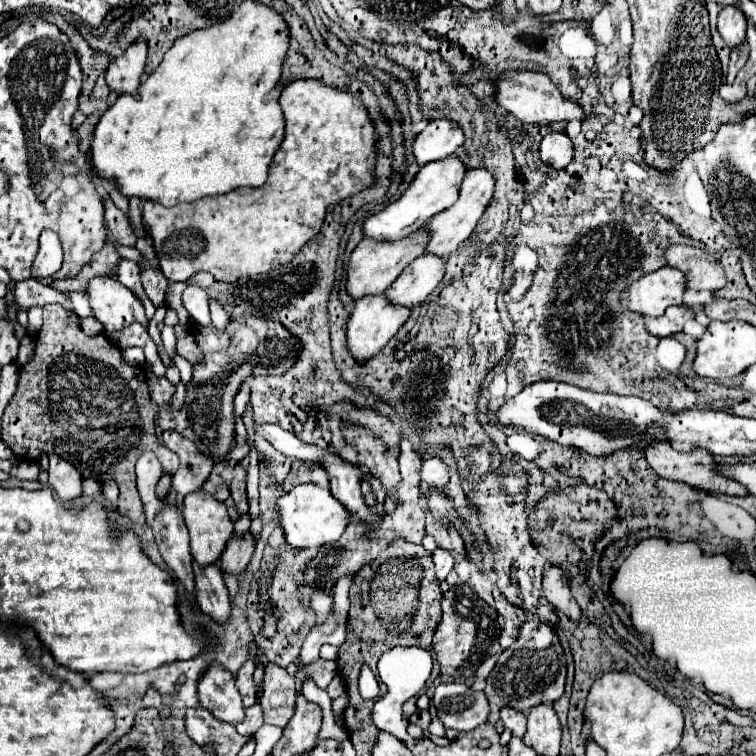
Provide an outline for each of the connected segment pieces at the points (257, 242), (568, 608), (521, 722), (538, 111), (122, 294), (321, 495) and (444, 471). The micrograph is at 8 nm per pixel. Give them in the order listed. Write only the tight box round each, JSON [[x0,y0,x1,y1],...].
[[143,80,379,282],[543,566,581,620],[501,708,527,736],[495,72,587,124],[87,278,147,334],[277,482,351,548],[421,458,449,486]]

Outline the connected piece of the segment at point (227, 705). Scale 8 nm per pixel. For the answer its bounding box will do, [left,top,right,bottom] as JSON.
[199,666,245,726]

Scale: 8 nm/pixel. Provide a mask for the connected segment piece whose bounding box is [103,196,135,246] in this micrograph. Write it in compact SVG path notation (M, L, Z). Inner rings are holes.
M109 196L103 198L105 204L105 222L109 228L109 236L113 242L119 242L123 246L135 246L135 234L129 226L127 216L113 204L113 200Z

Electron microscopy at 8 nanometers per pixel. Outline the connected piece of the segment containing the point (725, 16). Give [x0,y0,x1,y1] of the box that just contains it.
[717,6,747,48]

